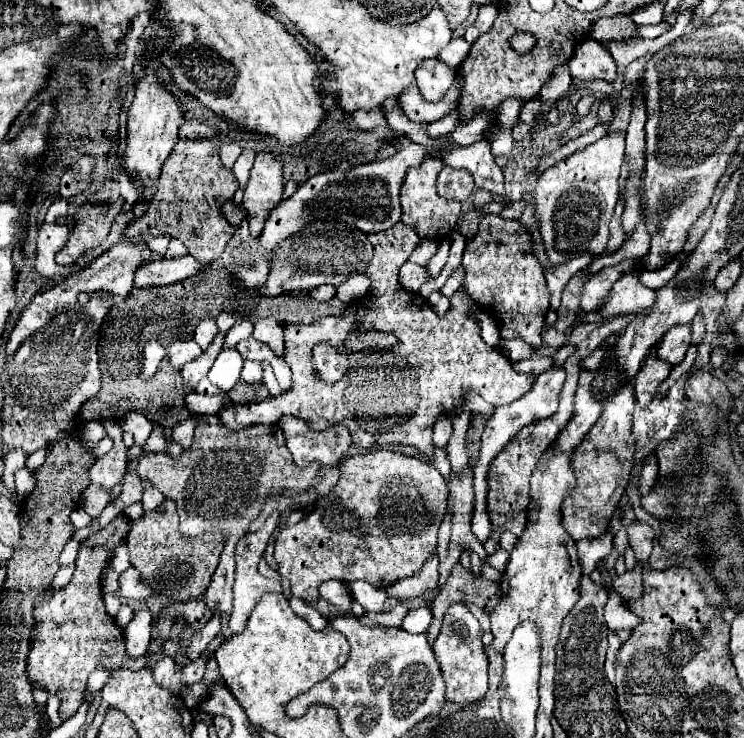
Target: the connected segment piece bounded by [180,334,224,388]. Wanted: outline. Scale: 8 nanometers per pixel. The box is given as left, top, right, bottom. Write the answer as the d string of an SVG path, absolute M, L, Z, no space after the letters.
M218 334L214 338L214 342L210 344L210 348L196 360L188 362L182 370L180 370L180 376L182 376L182 382L190 388L196 388L198 382L208 374L208 368L214 364L220 348L222 348L222 340L224 340L224 334Z

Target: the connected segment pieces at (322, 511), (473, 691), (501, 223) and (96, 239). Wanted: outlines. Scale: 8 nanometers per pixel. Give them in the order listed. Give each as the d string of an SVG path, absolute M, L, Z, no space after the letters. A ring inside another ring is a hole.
M392 450L370 454L350 454L338 462L340 480L328 498L318 500L314 510L298 524L284 528L274 542L278 574L290 580L292 594L308 604L320 600L320 584L326 580L364 580L376 588L388 588L400 578L408 578L422 568L428 556L436 552L438 526L446 514L448 486L440 472L420 458L404 456Z
M458 602L446 610L442 630L434 642L434 654L446 682L446 700L450 704L456 704L458 708L470 706L472 702L484 698L488 690L488 674L486 674L488 662L486 662L486 648L482 644L482 634L484 630L480 628L480 622L474 618L474 614L468 610L466 604Z
M486 214L480 222L476 236L466 242L462 266L466 272L462 288L470 294L470 298L474 298L474 302L480 310L488 312L498 322L500 336L502 338L522 338L530 346L540 346L542 344L540 332L544 326L544 316L550 306L550 298L548 298L544 268L540 264L540 258L536 256L536 250L532 248L530 232L518 220L504 220L500 214Z
M124 200L104 202L104 204L86 202L78 206L74 214L72 236L66 242L66 246L56 254L56 262L60 265L75 264L86 250L100 246L102 240L106 240L110 232L110 224L114 222L122 206Z

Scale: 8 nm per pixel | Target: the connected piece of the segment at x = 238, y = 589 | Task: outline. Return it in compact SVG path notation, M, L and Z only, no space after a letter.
M274 510L274 512L270 514L270 518L266 520L266 524L264 524L258 532L242 536L242 538L238 540L238 544L236 544L234 610L232 610L232 614L230 614L230 622L228 622L228 626L230 626L232 632L242 632L242 630L246 628L246 622L248 622L248 618L250 618L250 612L254 610L254 606L256 606L256 602L260 600L262 594L266 594L266 592L280 592L280 590L282 590L280 582L276 582L276 580L268 580L268 578L264 578L264 576L258 574L258 562L260 562L260 558L264 556L266 546L268 546L268 540L270 540L270 536L272 536L272 532L274 532L274 528L276 528L278 524L280 524L280 512Z

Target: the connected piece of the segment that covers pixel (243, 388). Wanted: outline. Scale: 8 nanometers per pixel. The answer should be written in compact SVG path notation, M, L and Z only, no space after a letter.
M240 380L234 390L230 390L230 396L232 396L232 402L234 404L252 404L252 402L260 402L264 398L272 398L272 394L268 392L266 384L264 382L258 382L256 386L252 384L246 384L244 380Z

